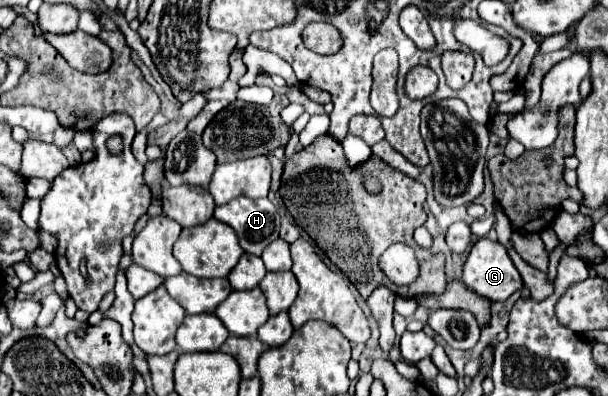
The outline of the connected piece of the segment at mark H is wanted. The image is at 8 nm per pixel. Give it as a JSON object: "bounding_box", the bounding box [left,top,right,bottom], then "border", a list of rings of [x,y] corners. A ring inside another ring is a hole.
{"bounding_box":[215,199,279,255],"border":[[[231,199],[215,209],[215,219],[231,225],[243,251],[251,255],[261,255],[279,237],[279,213],[269,199]]]}

